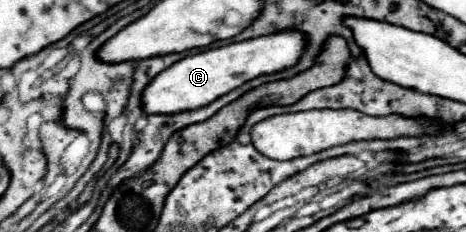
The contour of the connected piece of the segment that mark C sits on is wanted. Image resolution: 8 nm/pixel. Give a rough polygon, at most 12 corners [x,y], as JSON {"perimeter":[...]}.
{"perimeter":[[301,29],[187,55],[143,93],[145,113],[209,105],[293,67]]}

